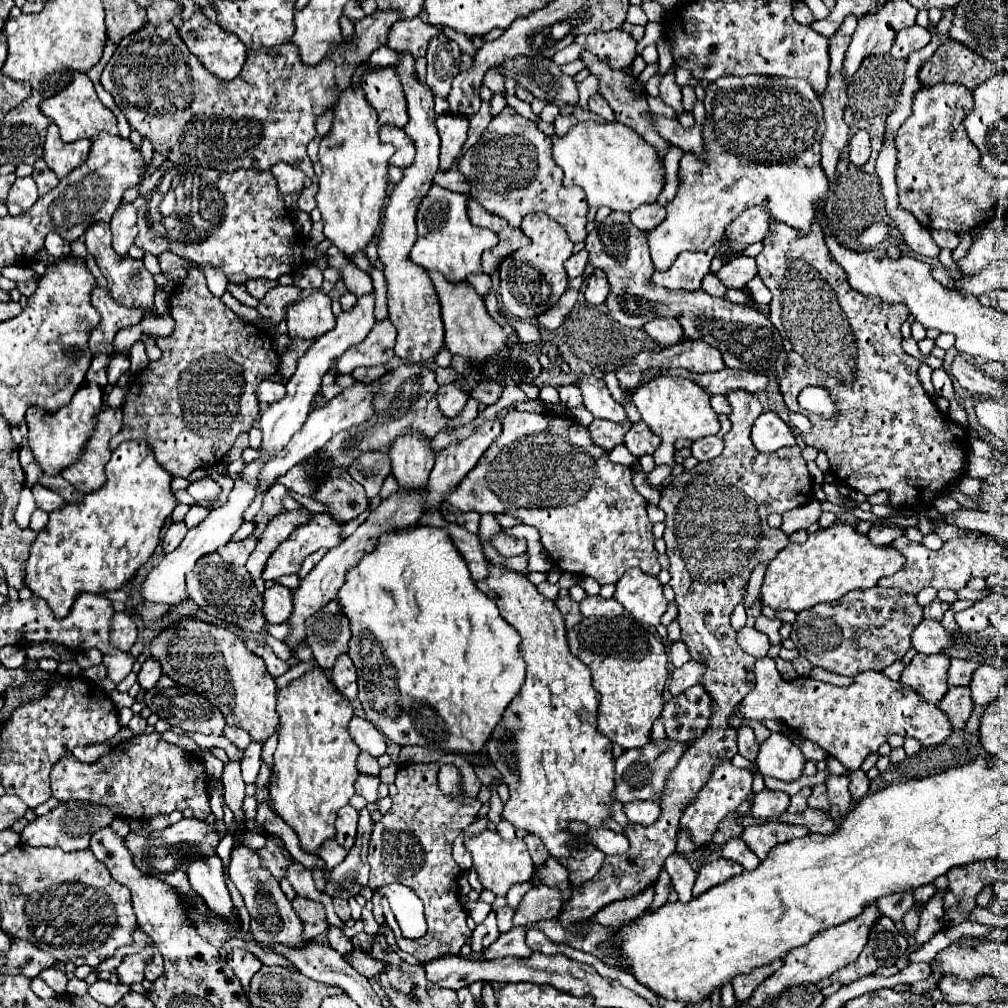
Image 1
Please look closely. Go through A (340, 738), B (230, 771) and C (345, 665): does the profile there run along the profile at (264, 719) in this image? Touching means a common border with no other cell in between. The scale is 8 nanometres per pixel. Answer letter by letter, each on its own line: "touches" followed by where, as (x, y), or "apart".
A: touches (275, 706)
B: apart
C: apart

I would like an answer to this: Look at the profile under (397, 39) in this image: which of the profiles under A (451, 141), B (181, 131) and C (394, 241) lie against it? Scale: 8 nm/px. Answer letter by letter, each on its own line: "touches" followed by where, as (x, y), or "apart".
A: apart
B: touches (389, 29)
C: touches (409, 52)

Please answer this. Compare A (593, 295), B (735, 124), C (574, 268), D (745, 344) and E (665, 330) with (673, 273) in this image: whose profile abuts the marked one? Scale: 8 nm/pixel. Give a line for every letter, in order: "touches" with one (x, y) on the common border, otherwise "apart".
A: apart
B: touches (682, 252)
C: apart
D: touches (668, 288)
E: apart

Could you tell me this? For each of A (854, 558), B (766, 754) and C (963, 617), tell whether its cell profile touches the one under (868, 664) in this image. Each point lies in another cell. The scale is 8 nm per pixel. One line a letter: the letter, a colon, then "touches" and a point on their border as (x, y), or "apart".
A: touches (837, 600)
B: apart
C: apart

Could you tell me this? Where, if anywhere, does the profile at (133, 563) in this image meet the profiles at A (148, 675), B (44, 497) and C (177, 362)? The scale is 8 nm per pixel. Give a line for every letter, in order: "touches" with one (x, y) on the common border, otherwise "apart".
A: apart
B: touches (57, 508)
C: touches (115, 448)

